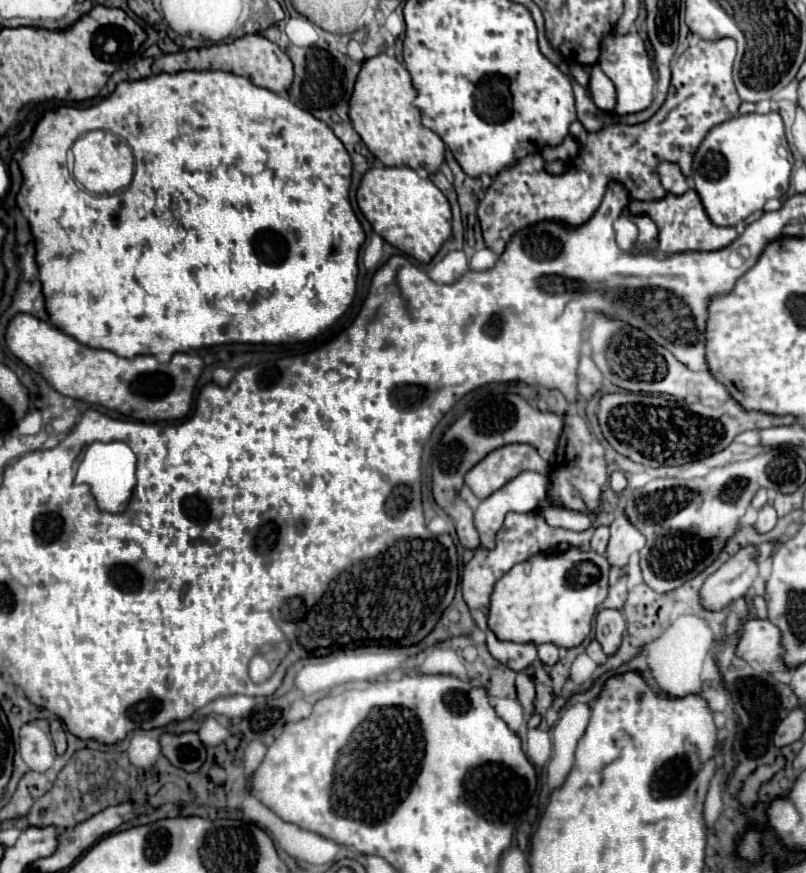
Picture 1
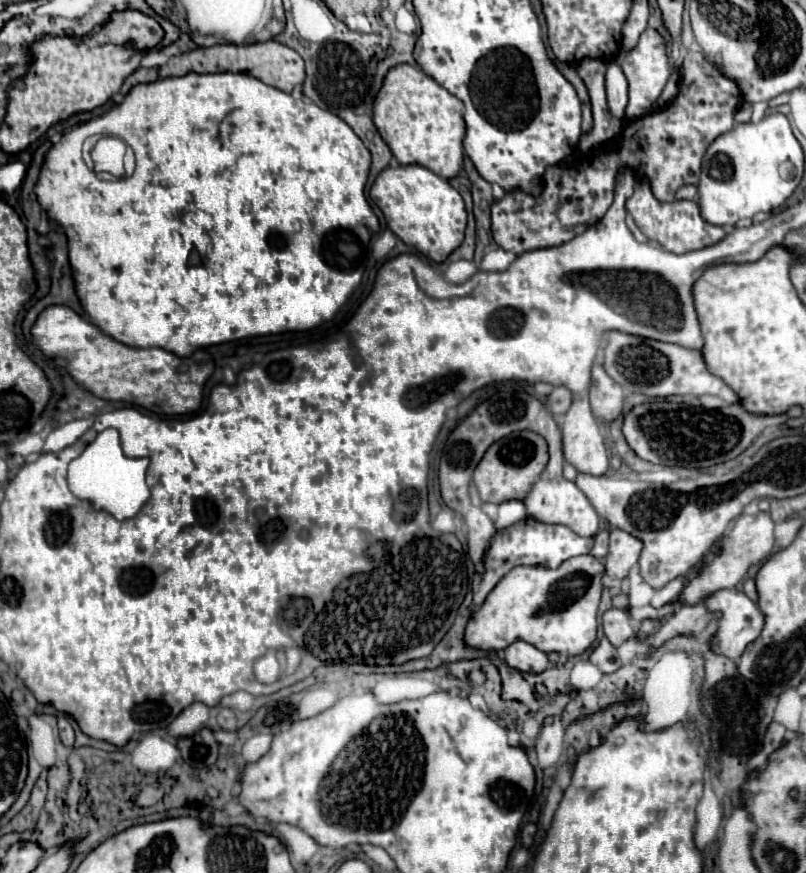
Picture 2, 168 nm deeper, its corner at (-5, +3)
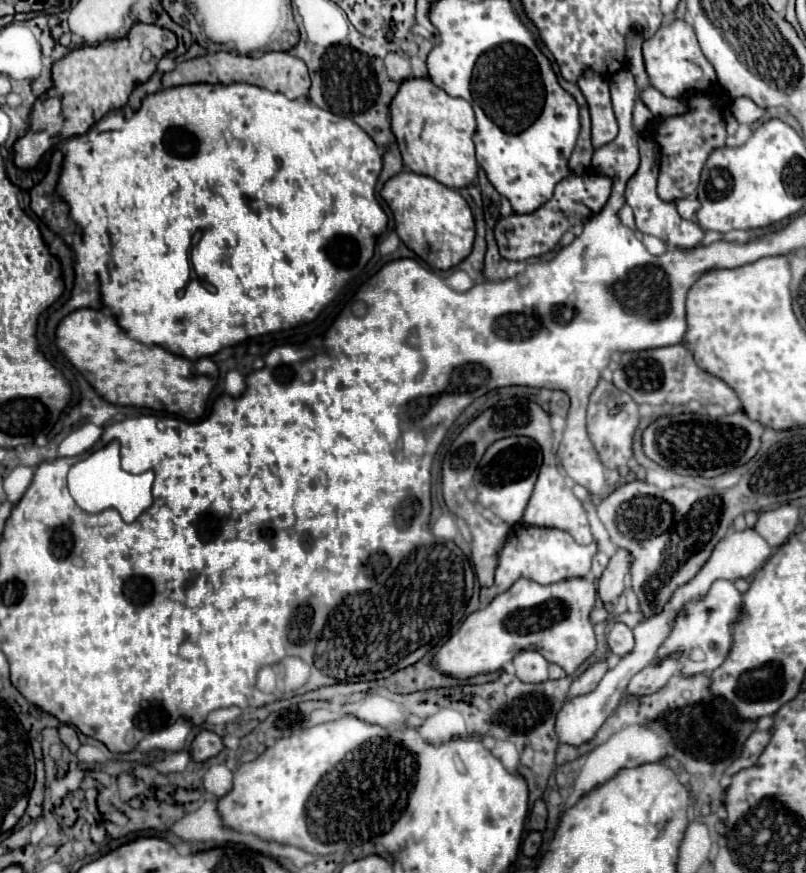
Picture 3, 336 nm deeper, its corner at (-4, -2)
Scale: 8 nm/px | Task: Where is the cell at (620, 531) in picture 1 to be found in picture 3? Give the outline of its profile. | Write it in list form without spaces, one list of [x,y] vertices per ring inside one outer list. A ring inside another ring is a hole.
[[[617,550],[617,554],[609,560],[607,570],[597,582],[597,596],[603,604],[613,604],[621,596],[625,588],[623,578],[629,572],[629,564],[631,564],[631,556],[625,550]]]

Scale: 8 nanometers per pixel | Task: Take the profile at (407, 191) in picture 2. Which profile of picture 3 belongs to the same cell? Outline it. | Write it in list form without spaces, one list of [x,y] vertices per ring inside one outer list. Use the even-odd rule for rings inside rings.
[[[401,172],[385,182],[381,196],[393,210],[399,238],[431,268],[449,270],[471,254],[475,240],[475,220],[469,204],[457,190],[439,184],[429,176]]]

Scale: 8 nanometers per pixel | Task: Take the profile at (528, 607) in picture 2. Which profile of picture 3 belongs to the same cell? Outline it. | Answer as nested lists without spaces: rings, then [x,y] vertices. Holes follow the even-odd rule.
[[[519,578],[489,606],[469,614],[461,628],[435,654],[433,662],[445,676],[467,680],[501,670],[507,658],[513,658],[519,650],[537,650],[571,676],[595,652],[595,634],[589,622],[595,600],[597,588],[587,578],[569,578],[549,586]]]

